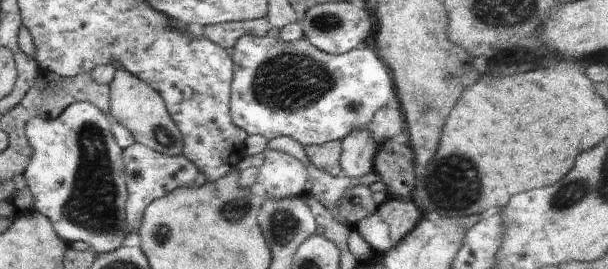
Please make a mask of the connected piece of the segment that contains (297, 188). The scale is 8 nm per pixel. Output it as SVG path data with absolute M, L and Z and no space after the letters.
M277 150L264 151L257 182L270 198L296 198L305 194L308 168L293 155Z

